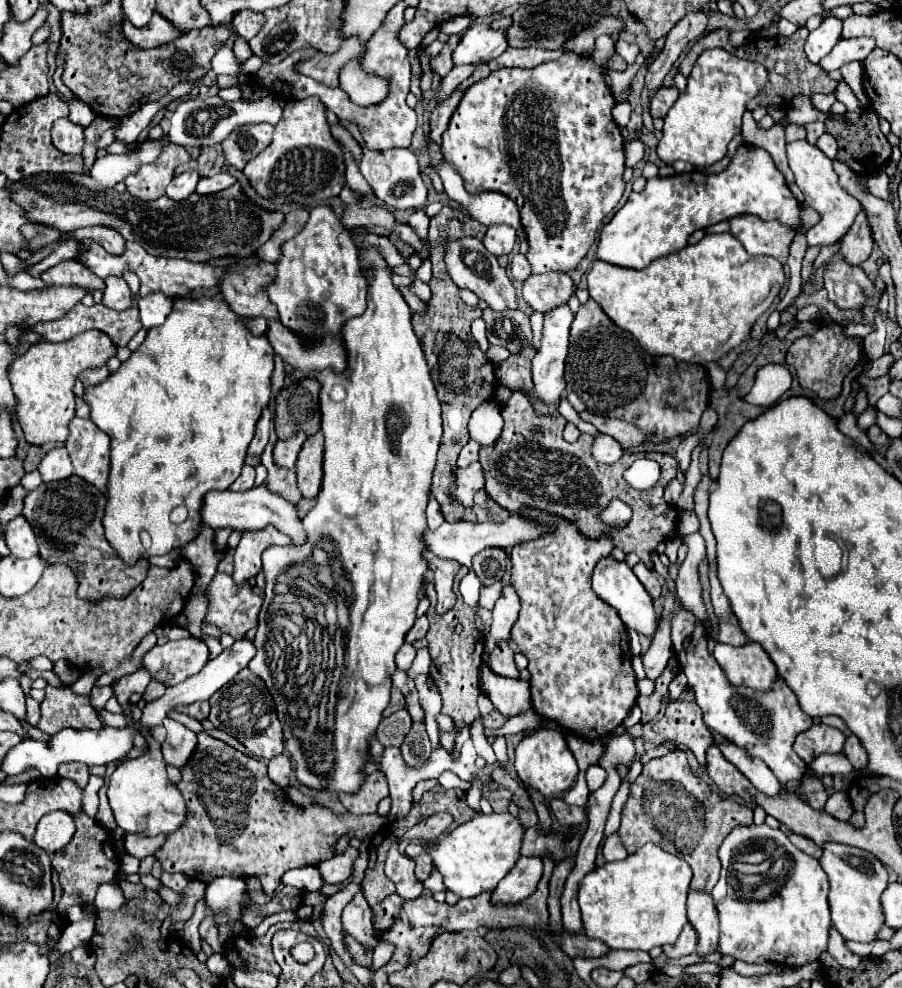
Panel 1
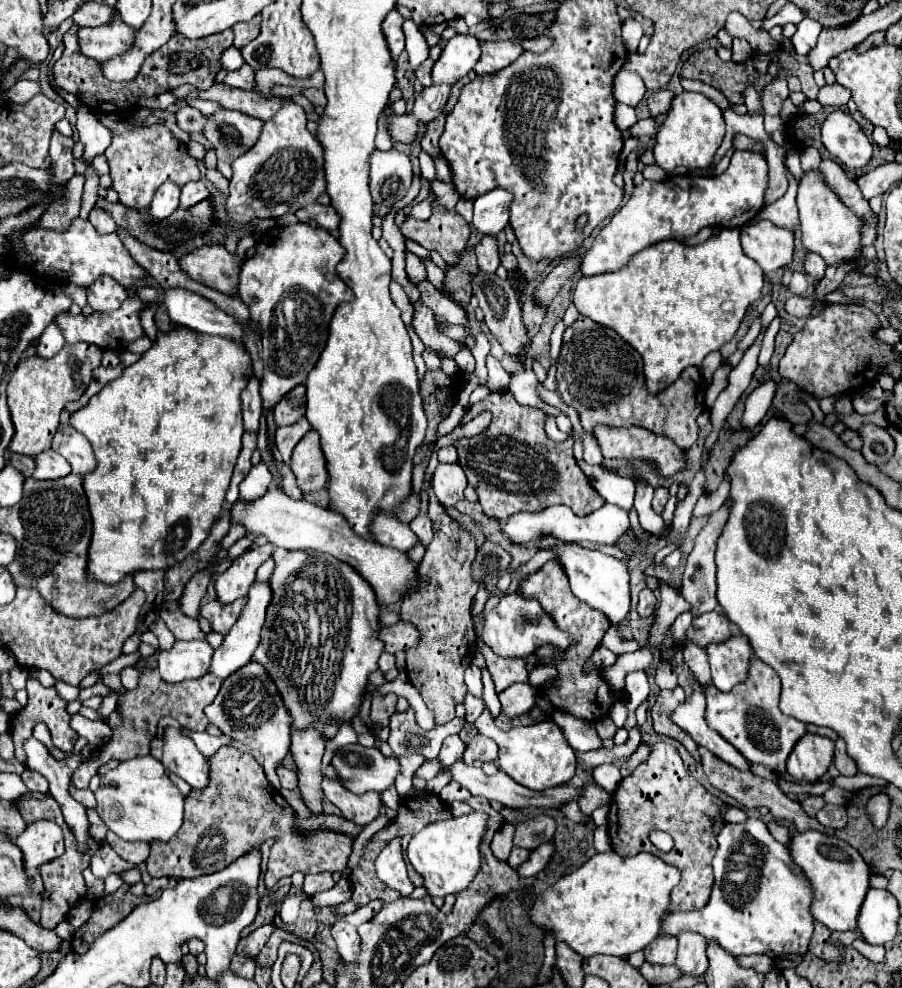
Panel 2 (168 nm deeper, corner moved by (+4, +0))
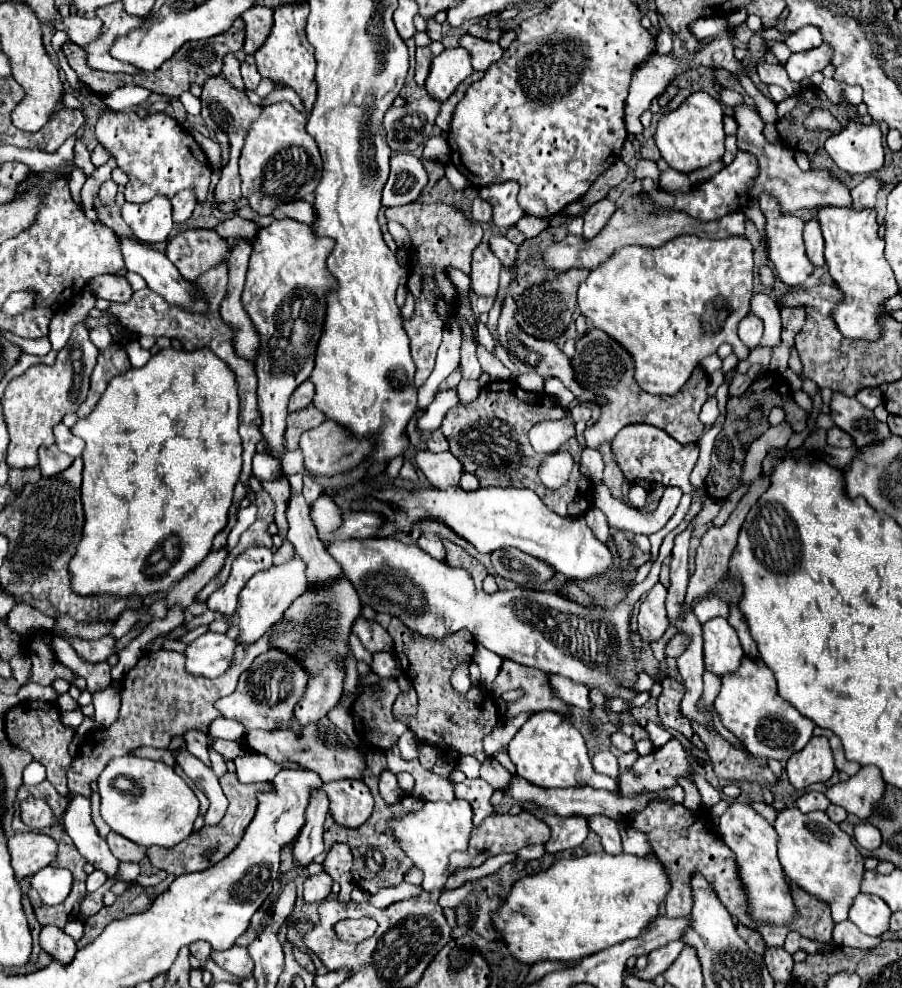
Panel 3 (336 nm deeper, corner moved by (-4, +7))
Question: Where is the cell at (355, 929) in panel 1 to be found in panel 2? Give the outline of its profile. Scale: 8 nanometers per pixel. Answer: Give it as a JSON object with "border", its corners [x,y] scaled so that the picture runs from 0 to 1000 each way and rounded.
{"border":[[[374,931],[371,937],[367,939],[367,945],[374,953],[374,962],[376,966],[382,970],[382,974],[387,976],[394,976],[394,968],[396,968],[396,960],[398,960],[398,945],[396,945],[396,939],[380,933],[380,931]]]}

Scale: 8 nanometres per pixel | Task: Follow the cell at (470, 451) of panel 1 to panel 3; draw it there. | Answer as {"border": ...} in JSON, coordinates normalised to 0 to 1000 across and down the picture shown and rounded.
{"border":[[[480,436],[478,444],[473,446],[473,454],[476,456],[498,456],[498,448],[493,444],[493,440],[489,440],[489,436]]]}

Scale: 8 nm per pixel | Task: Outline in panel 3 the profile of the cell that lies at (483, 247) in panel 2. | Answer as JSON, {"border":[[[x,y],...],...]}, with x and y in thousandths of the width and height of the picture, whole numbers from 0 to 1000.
{"border":[[[533,244],[524,254],[524,266],[522,266],[522,288],[529,299],[544,299],[544,301],[551,299],[555,270],[558,268],[544,254],[542,246]]]}

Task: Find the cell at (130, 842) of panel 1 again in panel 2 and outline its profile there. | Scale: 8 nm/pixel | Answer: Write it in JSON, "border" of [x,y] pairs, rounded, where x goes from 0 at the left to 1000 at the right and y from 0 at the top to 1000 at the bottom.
{"border":[[[119,842],[116,844],[116,852],[136,868],[141,870],[143,874],[156,874],[163,870],[165,866],[165,854],[161,852],[139,852],[134,848],[130,848],[125,842]]]}

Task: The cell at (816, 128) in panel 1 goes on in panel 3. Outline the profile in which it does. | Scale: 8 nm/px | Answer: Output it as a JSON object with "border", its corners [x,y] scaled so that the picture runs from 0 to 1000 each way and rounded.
{"border":[[[912,44],[904,50],[890,52],[890,54],[877,54],[877,58],[873,60],[873,66],[870,66],[875,80],[888,82],[895,76],[901,76],[904,72],[912,72],[919,66],[921,56],[924,56],[924,50],[917,48],[917,44]]]}

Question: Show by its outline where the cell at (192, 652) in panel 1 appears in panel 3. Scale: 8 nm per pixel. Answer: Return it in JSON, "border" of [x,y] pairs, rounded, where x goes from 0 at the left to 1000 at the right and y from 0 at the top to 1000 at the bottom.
{"border":[[[229,639],[227,643],[218,645],[207,653],[205,675],[212,683],[241,685],[247,683],[256,673],[258,659],[261,659],[261,649],[256,649],[252,643]]]}

